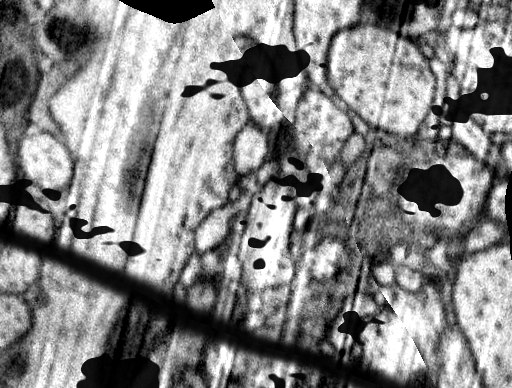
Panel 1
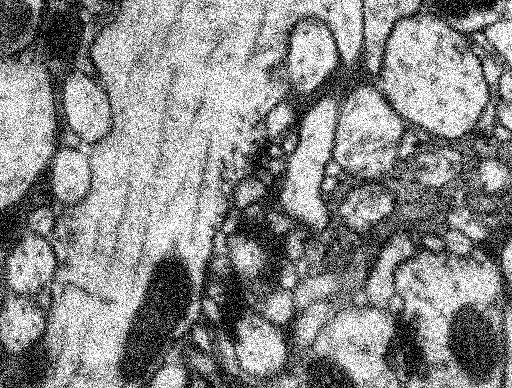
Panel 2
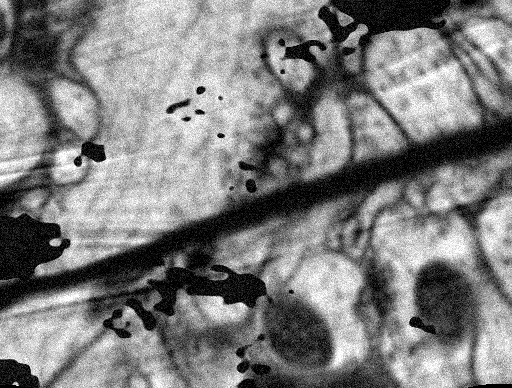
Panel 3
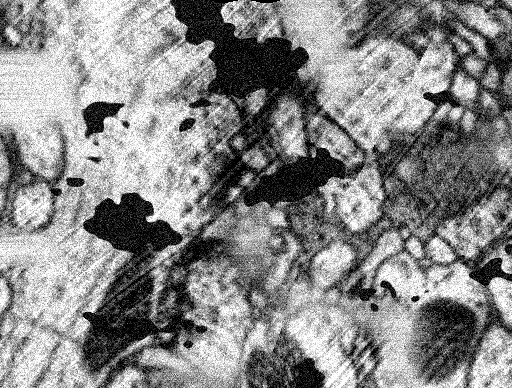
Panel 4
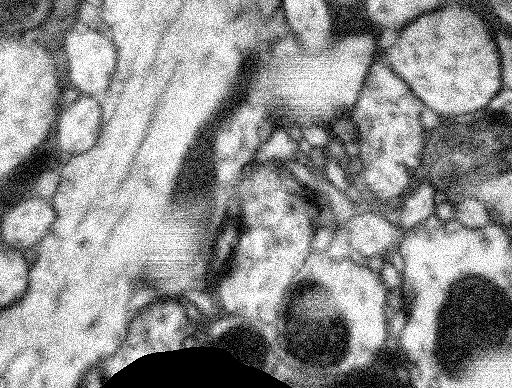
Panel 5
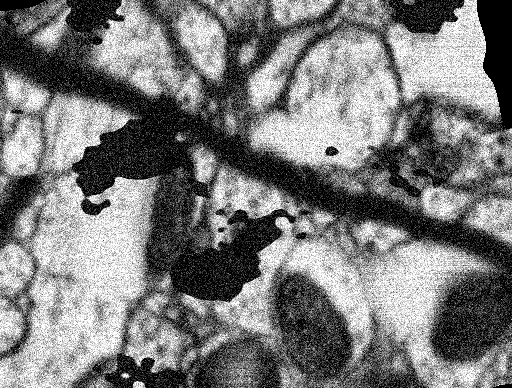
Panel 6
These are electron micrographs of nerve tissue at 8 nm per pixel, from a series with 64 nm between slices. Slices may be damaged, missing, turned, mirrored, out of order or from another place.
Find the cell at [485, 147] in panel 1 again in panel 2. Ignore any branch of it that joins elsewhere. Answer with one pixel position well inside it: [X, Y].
[511, 117]

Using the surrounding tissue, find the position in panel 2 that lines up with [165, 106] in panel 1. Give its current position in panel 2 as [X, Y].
[198, 64]

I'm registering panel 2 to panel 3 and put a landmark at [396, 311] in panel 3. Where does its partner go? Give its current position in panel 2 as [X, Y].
[426, 356]

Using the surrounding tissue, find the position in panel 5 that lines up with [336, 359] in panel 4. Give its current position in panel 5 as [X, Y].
[367, 315]

